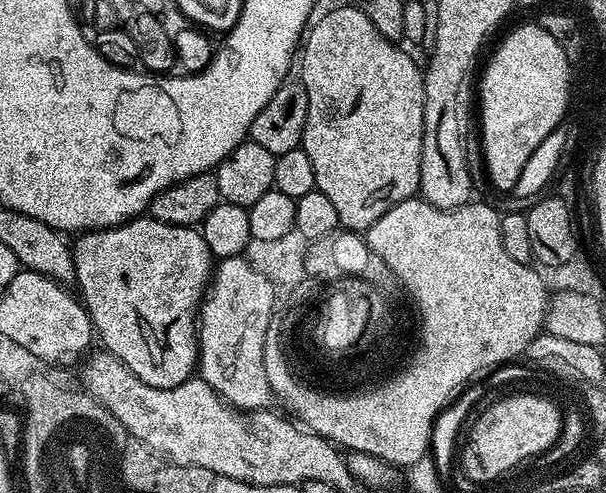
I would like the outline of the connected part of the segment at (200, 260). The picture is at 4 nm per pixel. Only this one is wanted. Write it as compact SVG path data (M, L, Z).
M150 216L133 218L120 226L88 230L74 239L75 282L91 317L102 349L113 355L137 380L153 388L177 388L196 373L199 360L197 319L213 273L213 255L194 226L174 226Z

